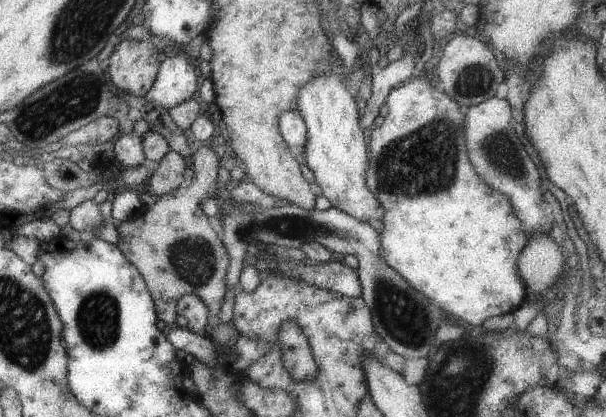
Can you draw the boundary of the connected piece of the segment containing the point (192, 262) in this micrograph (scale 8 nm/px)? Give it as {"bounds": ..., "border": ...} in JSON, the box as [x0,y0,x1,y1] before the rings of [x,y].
{"bounds":[115,145,238,351],"border":[[[196,145],[191,160],[194,174],[188,186],[178,186],[159,196],[152,204],[140,205],[129,219],[115,223],[115,246],[141,274],[155,304],[155,312],[161,310],[163,302],[177,302],[183,295],[197,294],[197,298],[207,306],[209,314],[203,333],[219,351],[221,347],[231,345],[238,334],[231,321],[221,324],[217,317],[225,292],[225,272],[229,260],[217,231],[209,224],[209,218],[199,204],[215,190],[220,158],[211,146]]]}

